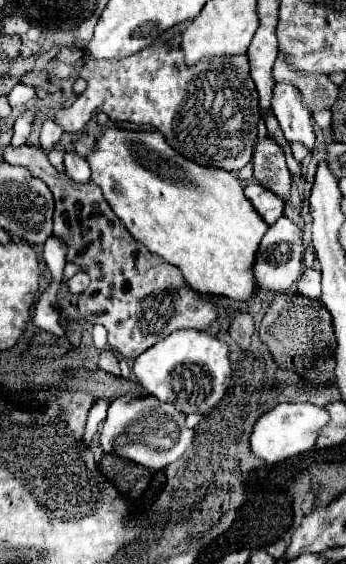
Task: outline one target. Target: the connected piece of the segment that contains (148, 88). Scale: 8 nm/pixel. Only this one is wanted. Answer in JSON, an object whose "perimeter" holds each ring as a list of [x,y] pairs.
{"perimeter":[[[153,43],[127,59],[89,61],[81,67],[79,75],[87,81],[87,89],[75,99],[71,107],[61,109],[55,115],[55,123],[61,125],[67,133],[81,131],[91,117],[105,113],[111,121],[135,121],[139,125],[149,123],[159,133],[163,133],[175,151],[199,165],[215,165],[227,171],[239,171],[253,157],[261,113],[259,95],[249,75],[247,55],[229,55],[229,59],[201,59],[201,63],[185,67],[185,55],[181,55],[181,47],[171,47],[169,43]]]}

